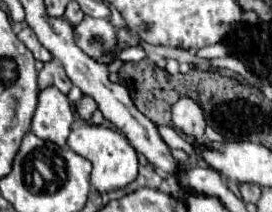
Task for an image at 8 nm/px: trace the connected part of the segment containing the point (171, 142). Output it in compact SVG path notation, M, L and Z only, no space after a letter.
M159 127L159 135L161 139L171 147L171 149L183 149L185 153L191 153L191 145L187 143L187 139L179 137L173 127Z

